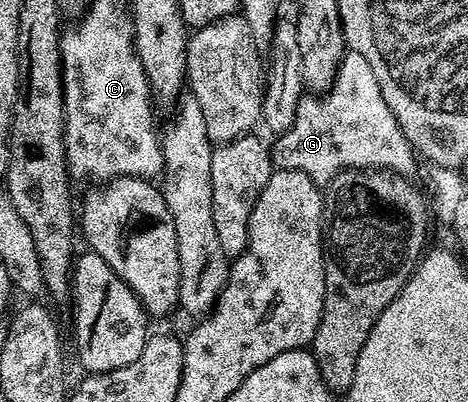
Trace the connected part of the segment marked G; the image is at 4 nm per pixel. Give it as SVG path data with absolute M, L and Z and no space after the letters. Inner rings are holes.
M353 50L343 55L333 89L321 98L314 94L303 95L301 102L296 106L296 118L292 126L275 140L278 141L272 144L273 163L278 168L291 168L308 174L308 178L312 178L319 186L329 185L333 176L352 168L389 170L392 173L406 174L413 166L416 156L415 149L411 148L406 135L400 130L388 102L384 102L384 94L380 94L380 82L376 82L376 74L372 74L368 58Z

